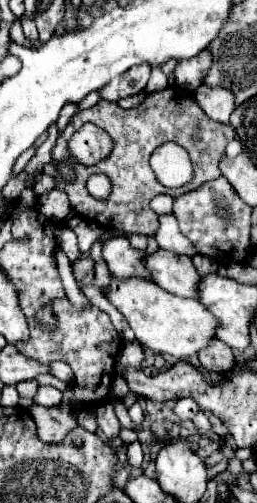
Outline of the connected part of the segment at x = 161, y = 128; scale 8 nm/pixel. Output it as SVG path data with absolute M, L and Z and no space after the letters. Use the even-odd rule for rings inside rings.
M166 87L164 91L156 91L156 93L146 95L142 105L136 109L124 111L120 105L100 99L92 109L78 111L74 115L74 119L70 121L70 125L64 129L64 133L58 137L56 147L52 149L52 157L56 161L70 159L68 141L70 141L72 133L78 131L84 123L94 123L110 134L110 137L114 139L112 155L106 161L92 165L92 167L74 165L76 181L72 185L66 185L58 177L58 173L54 171L52 165L44 167L44 173L48 173L50 177L56 177L56 189L68 193L70 205L72 205L74 213L78 213L80 217L86 217L86 219L90 219L106 229L122 229L126 233L138 233L138 235L146 235L146 237L156 235L156 231L158 231L158 215L154 215L154 211L150 209L152 197L156 197L160 193L168 193L172 197L178 197L182 193L198 189L206 181L216 179L220 175L218 165L220 165L224 147L230 139L236 137L234 127L230 123L224 125L218 121L210 121L210 117L206 117L206 113L202 113L200 105L194 101L194 93L184 91L182 87ZM166 141L174 141L178 145L184 145L184 149L190 151L190 159L194 165L194 179L190 181L188 187L174 189L174 191L166 189L156 181L156 177L150 169L148 159L150 159L154 147L160 147ZM92 173L106 173L112 179L112 193L108 199L94 199L88 195L86 179Z

